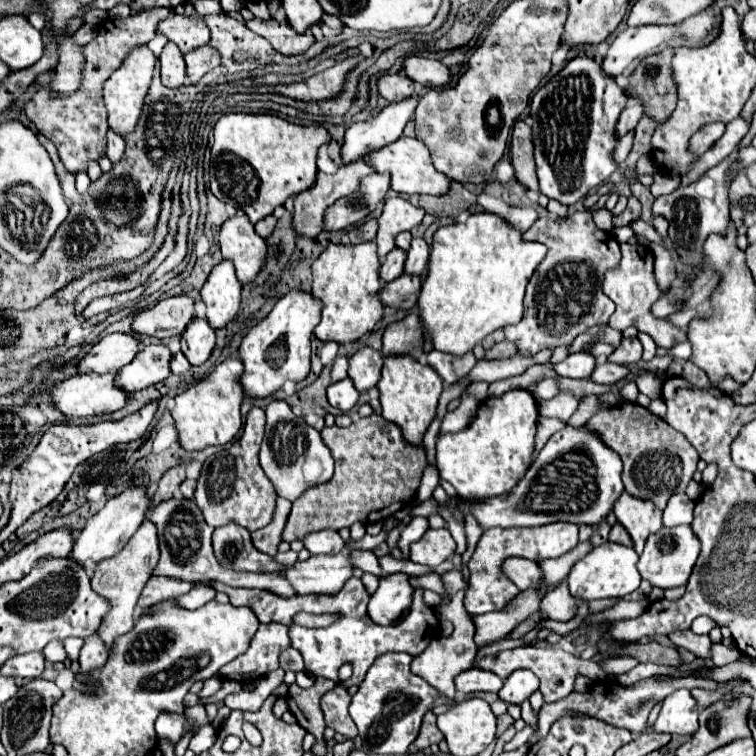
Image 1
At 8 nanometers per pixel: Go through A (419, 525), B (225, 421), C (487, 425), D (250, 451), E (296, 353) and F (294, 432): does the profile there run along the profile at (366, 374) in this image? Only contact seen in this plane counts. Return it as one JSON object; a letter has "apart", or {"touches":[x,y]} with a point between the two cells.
{"A":"apart","B":"apart","C":"apart","D":"apart","E":"apart","F":"apart"}

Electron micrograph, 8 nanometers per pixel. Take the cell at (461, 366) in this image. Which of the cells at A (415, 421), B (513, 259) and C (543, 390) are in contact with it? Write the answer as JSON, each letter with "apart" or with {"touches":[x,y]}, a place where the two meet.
{"A":{"touches":[436,371]},"B":{"touches":[452,352]},"C":"apart"}

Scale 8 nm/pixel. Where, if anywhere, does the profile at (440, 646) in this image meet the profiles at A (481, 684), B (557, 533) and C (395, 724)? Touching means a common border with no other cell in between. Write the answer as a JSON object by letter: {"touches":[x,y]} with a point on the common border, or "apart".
{"A":{"touches":[455,677]},"B":{"touches":[463,603]},"C":{"touches":[429,684]}}

